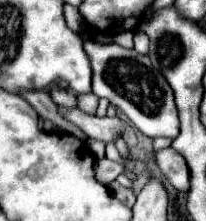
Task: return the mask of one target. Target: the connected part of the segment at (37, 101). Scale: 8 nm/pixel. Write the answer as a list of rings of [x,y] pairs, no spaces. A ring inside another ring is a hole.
[[[40,90],[40,92],[22,92],[20,96],[22,96],[26,102],[30,102],[30,104],[32,104],[32,108],[38,112],[38,116],[40,116],[40,118],[54,122],[60,130],[74,134],[74,138],[82,138],[82,142],[86,142],[86,140],[88,140],[88,138],[86,138],[86,134],[84,134],[84,132],[80,132],[80,128],[78,128],[78,126],[72,126],[68,120],[64,120],[64,118],[62,118],[62,114],[58,112],[58,106],[54,104],[54,100],[50,98],[50,94],[48,94],[46,90]]]

